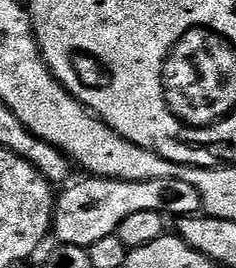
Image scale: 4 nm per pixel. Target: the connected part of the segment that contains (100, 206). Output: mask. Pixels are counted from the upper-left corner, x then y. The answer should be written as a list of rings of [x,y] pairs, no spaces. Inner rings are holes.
[[[84,177],[81,183],[73,182],[59,192],[54,203],[51,230],[56,231],[60,243],[79,247],[93,247],[98,241],[115,234],[122,221],[131,214],[158,211],[164,217],[199,215],[202,208],[200,194],[194,185],[162,177],[154,181],[126,181],[125,179],[102,179]]]

